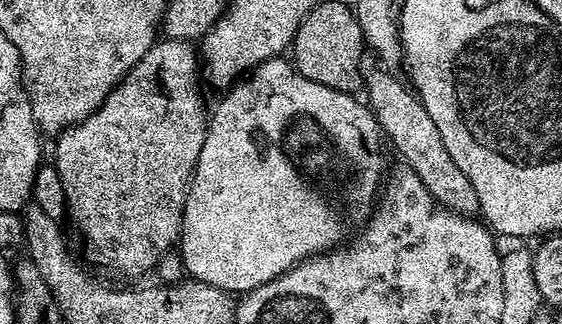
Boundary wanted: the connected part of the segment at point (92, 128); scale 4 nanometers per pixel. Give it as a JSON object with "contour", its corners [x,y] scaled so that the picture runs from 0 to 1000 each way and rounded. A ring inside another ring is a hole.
{"contour":[[[288,117],[285,127],[272,136],[269,151],[262,151],[262,164],[254,164],[254,176],[237,210],[231,213],[226,228],[215,241],[215,253],[210,256],[208,269],[203,272],[199,284],[192,296],[189,296],[187,309],[173,336],[169,336],[169,349],[162,349],[157,355],[148,377],[133,383],[130,392],[123,392],[119,401],[109,407],[107,417],[100,420],[98,441],[101,441],[101,457],[96,460],[94,478],[101,494],[98,494],[98,512],[101,519],[101,531],[105,534],[105,546],[112,559],[112,596],[116,599],[116,633],[119,642],[121,673],[126,679],[130,673],[130,688],[133,698],[144,710],[144,725],[151,735],[151,750],[158,759],[158,787],[167,799],[173,812],[181,812],[187,824],[196,824],[201,836],[210,836],[215,849],[251,849],[256,836],[270,840],[274,827],[278,827],[279,815],[285,809],[285,799],[294,784],[302,778],[306,762],[301,762],[317,747],[322,735],[322,698],[326,694],[326,645],[329,642],[329,623],[333,620],[333,596],[336,590],[336,571],[343,559],[343,525],[347,522],[347,509],[354,497],[354,460],[361,460],[361,435],[365,432],[365,398],[368,389],[368,330],[365,343],[365,318],[358,309],[358,269],[351,259],[351,231],[354,244],[354,157],[349,142],[338,123],[333,120],[297,120]]]}

